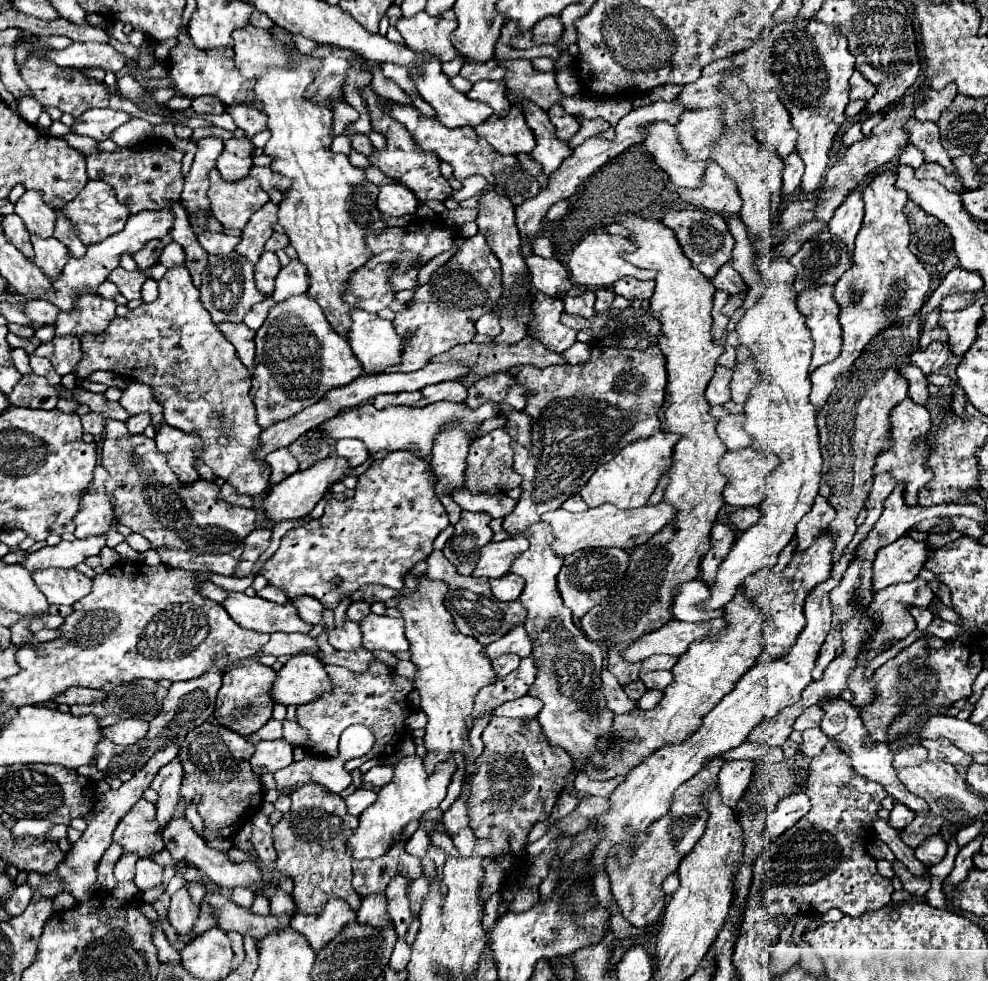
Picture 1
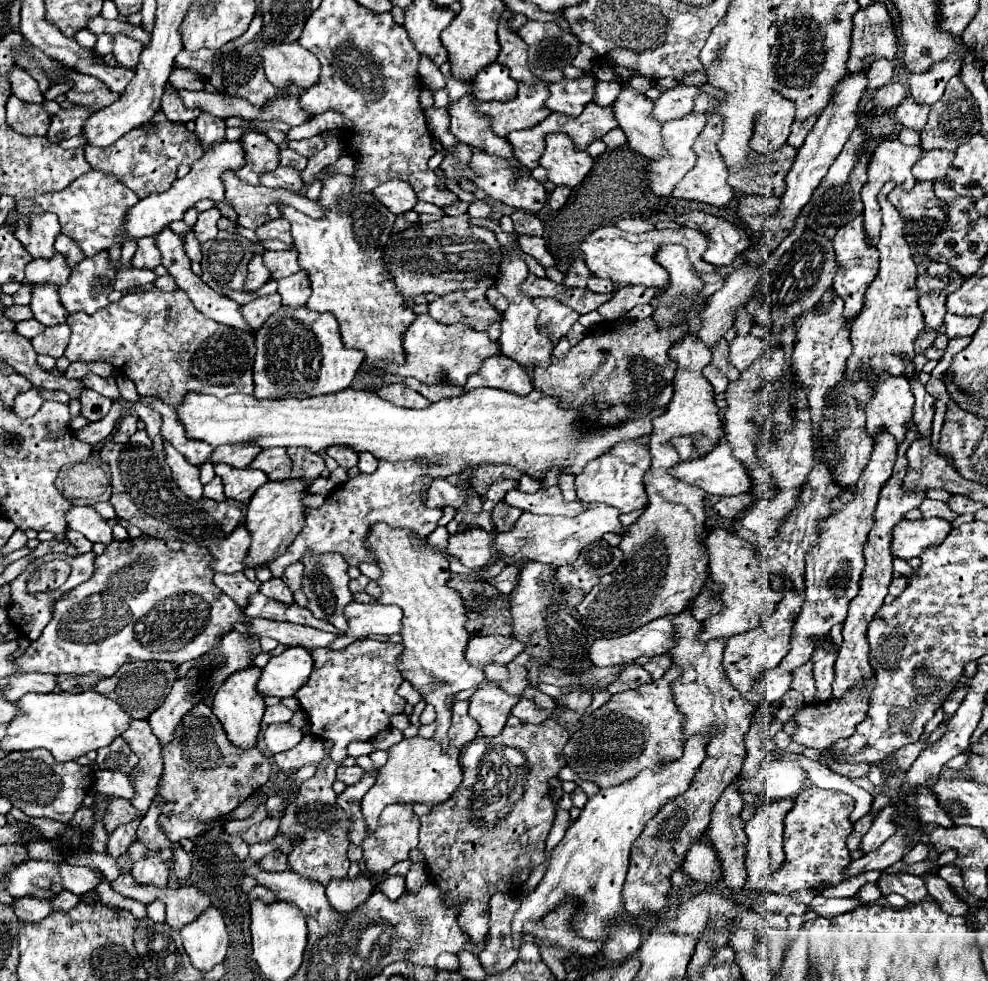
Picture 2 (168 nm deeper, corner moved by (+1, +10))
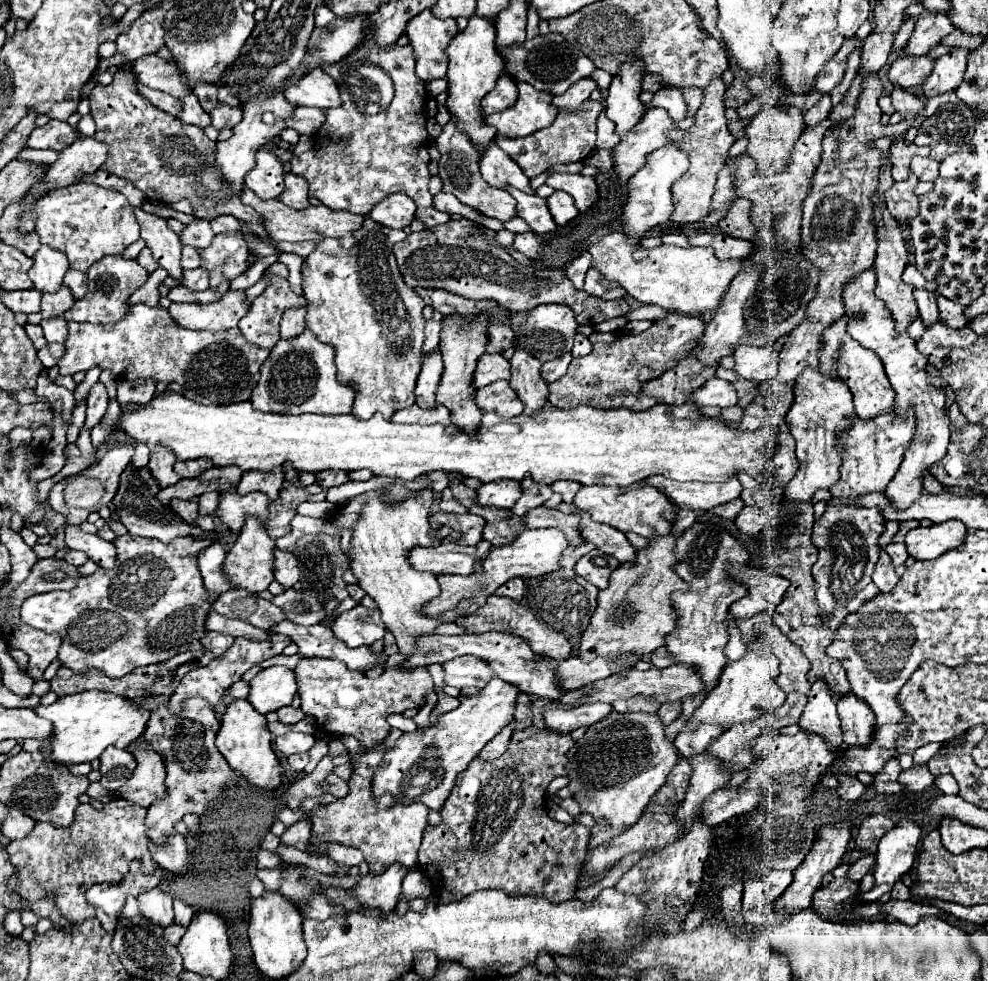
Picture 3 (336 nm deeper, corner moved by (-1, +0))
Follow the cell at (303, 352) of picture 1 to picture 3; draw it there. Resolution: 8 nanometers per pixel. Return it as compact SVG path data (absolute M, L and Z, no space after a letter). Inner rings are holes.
M310 330L294 338L280 338L270 356L260 366L260 380L252 392L252 406L262 412L282 414L346 414L352 412L354 386L338 382L334 366L334 348L318 342Z

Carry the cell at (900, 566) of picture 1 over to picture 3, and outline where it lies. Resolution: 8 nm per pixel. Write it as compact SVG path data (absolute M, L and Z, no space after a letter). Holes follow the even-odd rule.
M958 520L934 524L930 528L910 530L904 538L908 556L916 560L934 560L948 550L958 548L966 538L966 526Z

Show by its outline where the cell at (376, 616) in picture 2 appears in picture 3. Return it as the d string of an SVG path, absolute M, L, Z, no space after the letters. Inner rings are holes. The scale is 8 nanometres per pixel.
M358 604L356 608L342 612L334 620L332 632L346 646L358 648L358 646L370 646L376 640L382 640L386 634L386 626L380 620L378 610L368 610L362 604Z

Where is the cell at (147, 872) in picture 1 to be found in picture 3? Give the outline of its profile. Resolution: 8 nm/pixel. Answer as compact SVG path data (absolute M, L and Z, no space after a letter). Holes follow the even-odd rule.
M154 888L146 894L138 896L140 912L144 918L152 920L154 924L160 926L170 926L174 922L174 912L172 912L172 896L160 888Z

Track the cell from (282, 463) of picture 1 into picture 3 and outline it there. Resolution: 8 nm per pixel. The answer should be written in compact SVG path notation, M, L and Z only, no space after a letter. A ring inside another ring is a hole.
M274 468L274 470L268 470L268 472L260 472L260 470L254 470L254 472L244 472L242 474L242 480L240 484L236 486L236 492L238 494L248 494L248 492L264 492L268 494L270 502L278 498L280 490L282 490L282 484L284 484L284 474L282 474L282 468Z

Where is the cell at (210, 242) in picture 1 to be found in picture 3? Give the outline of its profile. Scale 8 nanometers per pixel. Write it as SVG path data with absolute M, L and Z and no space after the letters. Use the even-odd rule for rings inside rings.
M194 220L186 226L186 230L180 234L180 240L184 244L192 244L196 248L206 248L210 246L214 238L214 232L210 230L210 222L208 220Z

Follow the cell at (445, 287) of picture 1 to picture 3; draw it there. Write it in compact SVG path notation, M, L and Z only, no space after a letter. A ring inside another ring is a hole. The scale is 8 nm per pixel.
M490 322L486 326L488 330L488 344L486 344L486 352L504 352L506 348L512 346L514 340L514 332L510 326L500 324L500 322Z

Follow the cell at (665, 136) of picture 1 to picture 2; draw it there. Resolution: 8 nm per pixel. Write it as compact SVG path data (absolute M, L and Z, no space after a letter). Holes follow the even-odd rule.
M622 84L620 94L612 102L612 110L632 150L646 158L658 158L664 154L664 146L660 140L662 124L656 124L656 120L650 118L652 100L648 100L632 86Z

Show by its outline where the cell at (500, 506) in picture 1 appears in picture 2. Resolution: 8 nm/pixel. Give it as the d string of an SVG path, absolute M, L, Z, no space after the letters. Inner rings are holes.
M550 486L546 490L538 490L536 494L526 494L520 490L506 492L504 500L510 506L522 508L532 514L562 514L562 516L578 516L584 512L582 502L566 502L558 486Z

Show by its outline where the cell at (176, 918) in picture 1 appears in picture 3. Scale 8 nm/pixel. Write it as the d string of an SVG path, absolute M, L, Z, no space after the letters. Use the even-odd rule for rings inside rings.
M174 834L170 838L170 842L166 842L162 846L150 844L150 854L164 870L168 870L172 874L180 874L188 866L188 850L186 850L186 842L180 834Z

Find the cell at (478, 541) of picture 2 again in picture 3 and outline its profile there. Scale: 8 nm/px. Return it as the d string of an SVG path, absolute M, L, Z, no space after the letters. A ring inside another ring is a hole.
M452 534L444 538L442 544L436 548L416 546L408 556L410 564L416 570L426 570L434 574L472 574L476 562L476 546L462 546L456 540L458 534Z

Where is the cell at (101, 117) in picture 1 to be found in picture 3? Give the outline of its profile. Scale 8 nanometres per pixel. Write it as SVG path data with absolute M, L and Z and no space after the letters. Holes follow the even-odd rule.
M50 120L46 126L36 128L30 138L28 138L28 146L30 148L42 148L42 150L66 150L66 146L70 146L76 140L76 132L68 122L60 122L60 120Z

